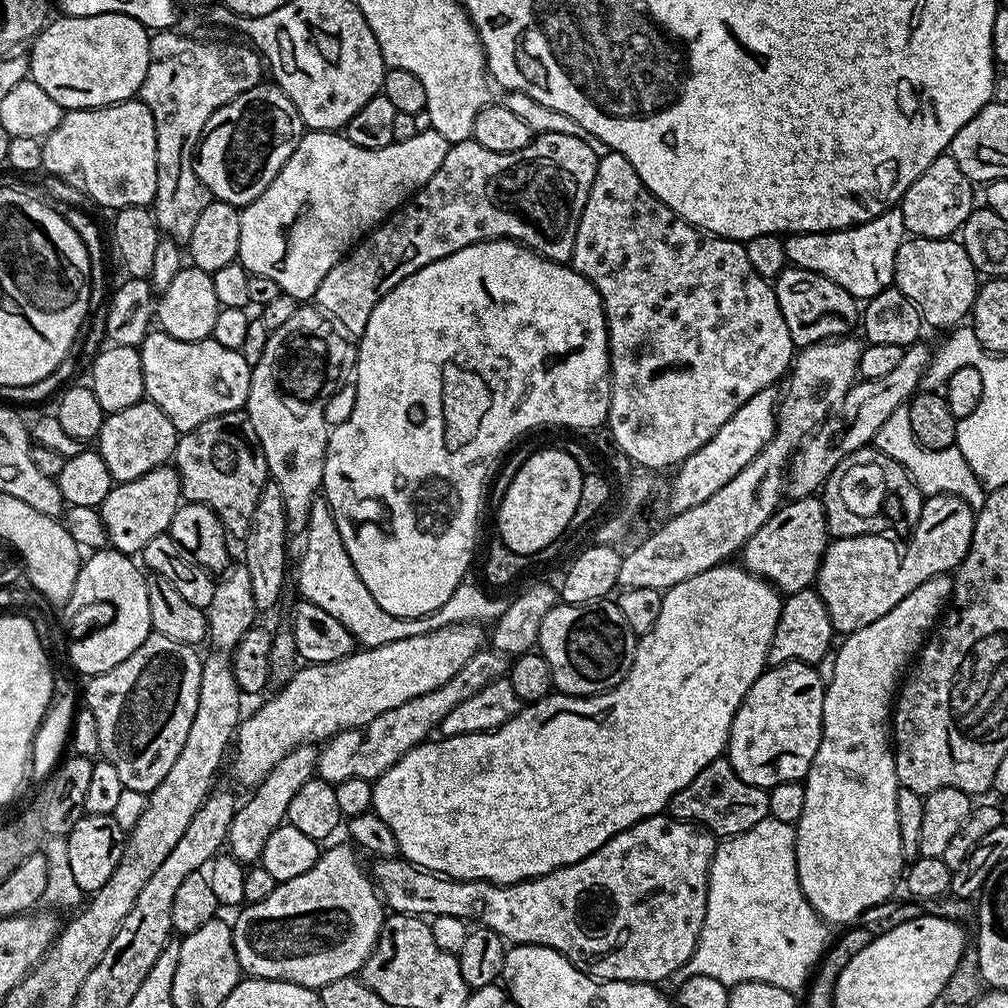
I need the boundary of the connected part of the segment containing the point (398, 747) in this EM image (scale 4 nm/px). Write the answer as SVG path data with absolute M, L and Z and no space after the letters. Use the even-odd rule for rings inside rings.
M481 647L480 651L450 678L450 682L442 682L430 694L418 694L418 698L410 698L410 702L402 702L402 706L394 706L394 710L386 710L386 714L378 714L374 722L364 728L348 728L345 732L337 732L320 748L320 757L316 763L319 779L333 786L346 782L346 778L366 778L376 781L402 754L409 752L414 746L424 743L439 729L442 718L458 706L458 702L466 702L473 694L478 694L482 686L490 686L490 682L507 677L510 667L509 657L495 652L492 647Z

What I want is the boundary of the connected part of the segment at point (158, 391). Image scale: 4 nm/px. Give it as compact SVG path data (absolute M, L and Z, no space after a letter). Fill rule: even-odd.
M159 330L149 331L138 346L142 358L144 395L153 400L183 434L210 418L239 412L248 403L252 365L235 348L218 346L214 339L182 342Z

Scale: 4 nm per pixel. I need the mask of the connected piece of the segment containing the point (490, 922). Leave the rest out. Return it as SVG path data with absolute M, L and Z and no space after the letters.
M668 814L647 816L612 836L586 858L545 876L517 884L491 884L489 880L454 880L403 858L377 859L370 875L380 899L401 916L453 916L494 930L509 945L537 944L558 950L578 971L601 982L651 984L667 981L691 958L706 918L708 871L717 837L686 820Z

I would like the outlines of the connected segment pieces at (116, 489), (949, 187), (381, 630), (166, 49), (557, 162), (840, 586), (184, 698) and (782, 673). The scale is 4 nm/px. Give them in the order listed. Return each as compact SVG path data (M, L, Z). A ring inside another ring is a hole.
M172 466L155 468L142 474L142 478L134 478L125 484L113 483L110 494L106 494L99 507L107 543L117 552L143 553L150 538L158 538L171 529L172 519L181 503L180 475Z
M942 154L934 158L934 162L930 162L930 166L926 166L926 170L922 170L920 177L908 187L898 205L905 233L939 240L955 237L973 210L972 188L973 181L958 170L958 162L954 162L952 155Z
M318 498L310 506L308 526L302 533L304 549L300 552L300 565L294 568L294 584L300 587L299 595L305 600L314 602L314 606L322 606L326 614L334 614L346 630L356 639L357 645L366 648L377 648L386 642L398 642L402 638L414 638L418 634L426 634L434 628L445 628L451 624L467 624L469 622L494 622L500 617L502 600L491 596L487 587L479 588L476 584L465 582L459 584L438 606L431 616L421 616L415 620L407 620L401 616L390 614L374 602L374 594L366 590L366 582L354 570L354 562L350 562L350 554L346 554L346 546L342 542L342 534L338 534L336 519L328 501Z
M169 30L157 31L148 42L150 66L146 70L146 78L142 82L138 96L139 99L143 100L144 106L150 110L152 115L152 131L156 133L156 141L158 142L158 186L154 190L154 215L156 227L160 229L161 233L165 237L177 242L186 242L190 238L190 234L194 234L194 225L198 223L198 217L201 216L202 210L206 210L206 206L212 203L214 199L206 190L206 186L202 186L198 174L194 174L194 166L192 165L192 157L196 155L196 148L200 145L200 135L204 133L206 122L210 122L210 114L214 114L222 106L226 106L234 98L238 98L238 94L242 94L246 90L250 90L262 83L262 76L260 76L262 57L259 52L253 50L244 42L241 42L242 44L219 44L217 40L216 38L211 38L206 41L192 41L189 36L185 36L179 31Z
M541 132L533 135L532 141L526 146L522 146L522 150L514 150L513 152L486 150L486 146L475 142L451 145L446 158L442 158L442 166L438 166L438 170L434 170L434 178L430 178L430 182L426 182L426 186L418 189L412 199L404 201L402 207L393 212L383 224L372 229L348 255L342 257L334 266L334 270L330 270L330 274L326 274L326 278L322 278L322 286L318 286L314 297L315 307L335 321L349 337L359 338L366 330L366 322L370 322L370 314L374 310L374 306L378 306L378 302L383 296L390 294L390 290L394 290L394 286L398 286L406 278L410 278L410 274L430 266L430 262L438 262L466 246L479 244L481 240L514 240L517 244L522 244L525 248L543 256L545 260L556 260L561 266L567 265L572 258L574 242L578 234L578 222L582 218L582 210L586 206L586 198L590 194L590 186L594 182L597 159L594 150L590 150L590 146L586 146L586 142L581 142L570 134Z
M929 496L905 548L879 534L833 539L824 552L814 585L826 604L833 629L840 634L862 630L862 626L878 622L882 614L894 610L922 582L959 568L968 553L975 525L976 512L962 497Z
M153 634L126 662L85 683L82 700L98 722L99 755L114 766L125 789L153 792L174 766L174 758L182 754L194 710L198 710L202 656L196 652L193 645Z
M791 660L788 664L765 667L764 673L750 686L746 698L738 706L728 735L726 759L742 782L765 790L782 782L803 781L814 762L822 734L822 706L826 682L811 664Z

